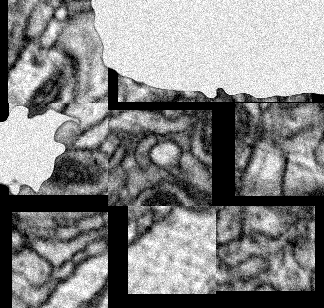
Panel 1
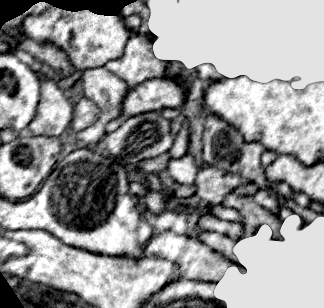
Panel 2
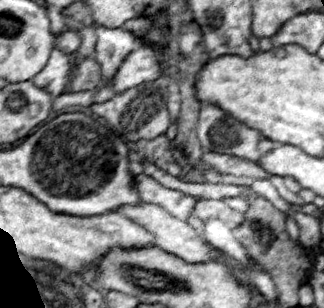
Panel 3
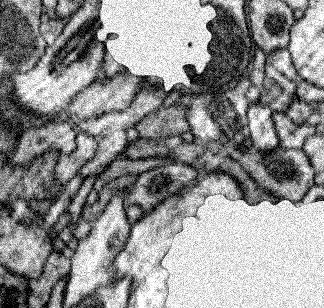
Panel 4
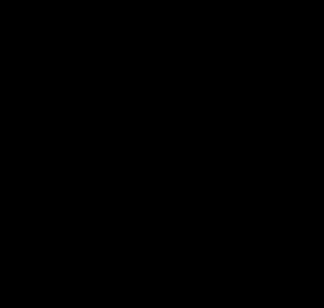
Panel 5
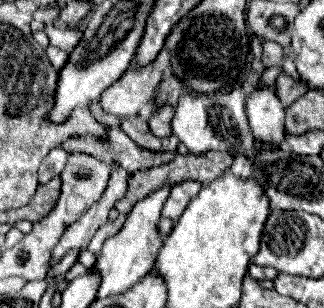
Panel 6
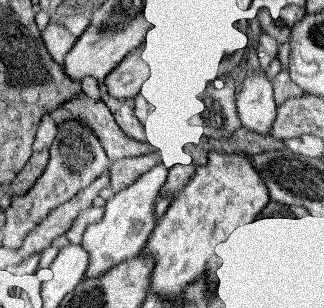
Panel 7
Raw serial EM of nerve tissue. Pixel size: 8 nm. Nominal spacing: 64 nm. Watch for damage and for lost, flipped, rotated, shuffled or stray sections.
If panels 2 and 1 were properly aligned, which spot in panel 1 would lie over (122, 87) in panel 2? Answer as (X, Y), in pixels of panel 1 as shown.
(295, 135)

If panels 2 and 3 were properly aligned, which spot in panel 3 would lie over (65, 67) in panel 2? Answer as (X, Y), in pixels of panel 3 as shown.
(78, 21)

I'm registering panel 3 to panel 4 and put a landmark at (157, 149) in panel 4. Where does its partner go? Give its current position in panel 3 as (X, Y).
(186, 155)

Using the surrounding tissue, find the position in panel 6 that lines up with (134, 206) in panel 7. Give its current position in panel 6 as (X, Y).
(146, 218)

